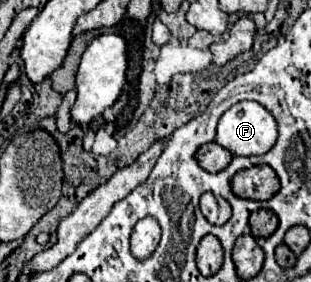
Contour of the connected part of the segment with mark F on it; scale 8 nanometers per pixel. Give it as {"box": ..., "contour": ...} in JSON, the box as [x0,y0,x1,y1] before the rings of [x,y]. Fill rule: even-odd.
{"box":[215,100,277,156],"contour":[[[243,100],[243,102],[237,102],[235,106],[231,106],[221,116],[219,126],[217,126],[217,138],[215,138],[217,144],[225,146],[235,156],[265,154],[273,148],[275,140],[277,140],[277,120],[273,118],[273,114],[269,114],[269,110],[265,110],[265,106],[261,106],[259,102],[253,102],[253,100]]]}

